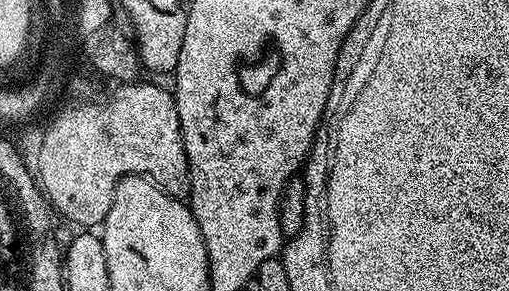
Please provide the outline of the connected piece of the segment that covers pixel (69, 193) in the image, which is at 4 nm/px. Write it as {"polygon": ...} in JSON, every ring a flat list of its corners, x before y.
{"polygon":[[137,81,134,83,126,83,115,88,117,91,109,97,108,103,104,103,99,107,99,102,88,102,86,105,80,105,78,109,69,109,68,115,62,114,59,120,55,122,52,131,46,133,46,142,44,143,44,155,40,155,40,167,44,167,44,182,41,184,47,201,54,208,55,214,63,217,69,224,75,225,80,229,92,229,95,225,103,224,104,218,108,216,109,209,112,208,112,198,116,195,116,184,124,178,125,175,133,173,151,179,157,187,168,192,169,195,184,197,189,194,192,182,188,176,188,158,186,157,186,149,184,148,184,138,180,132,180,122,178,121,178,109,176,108,176,96,171,90,168,91,164,87,159,87,156,83,143,83]]}

